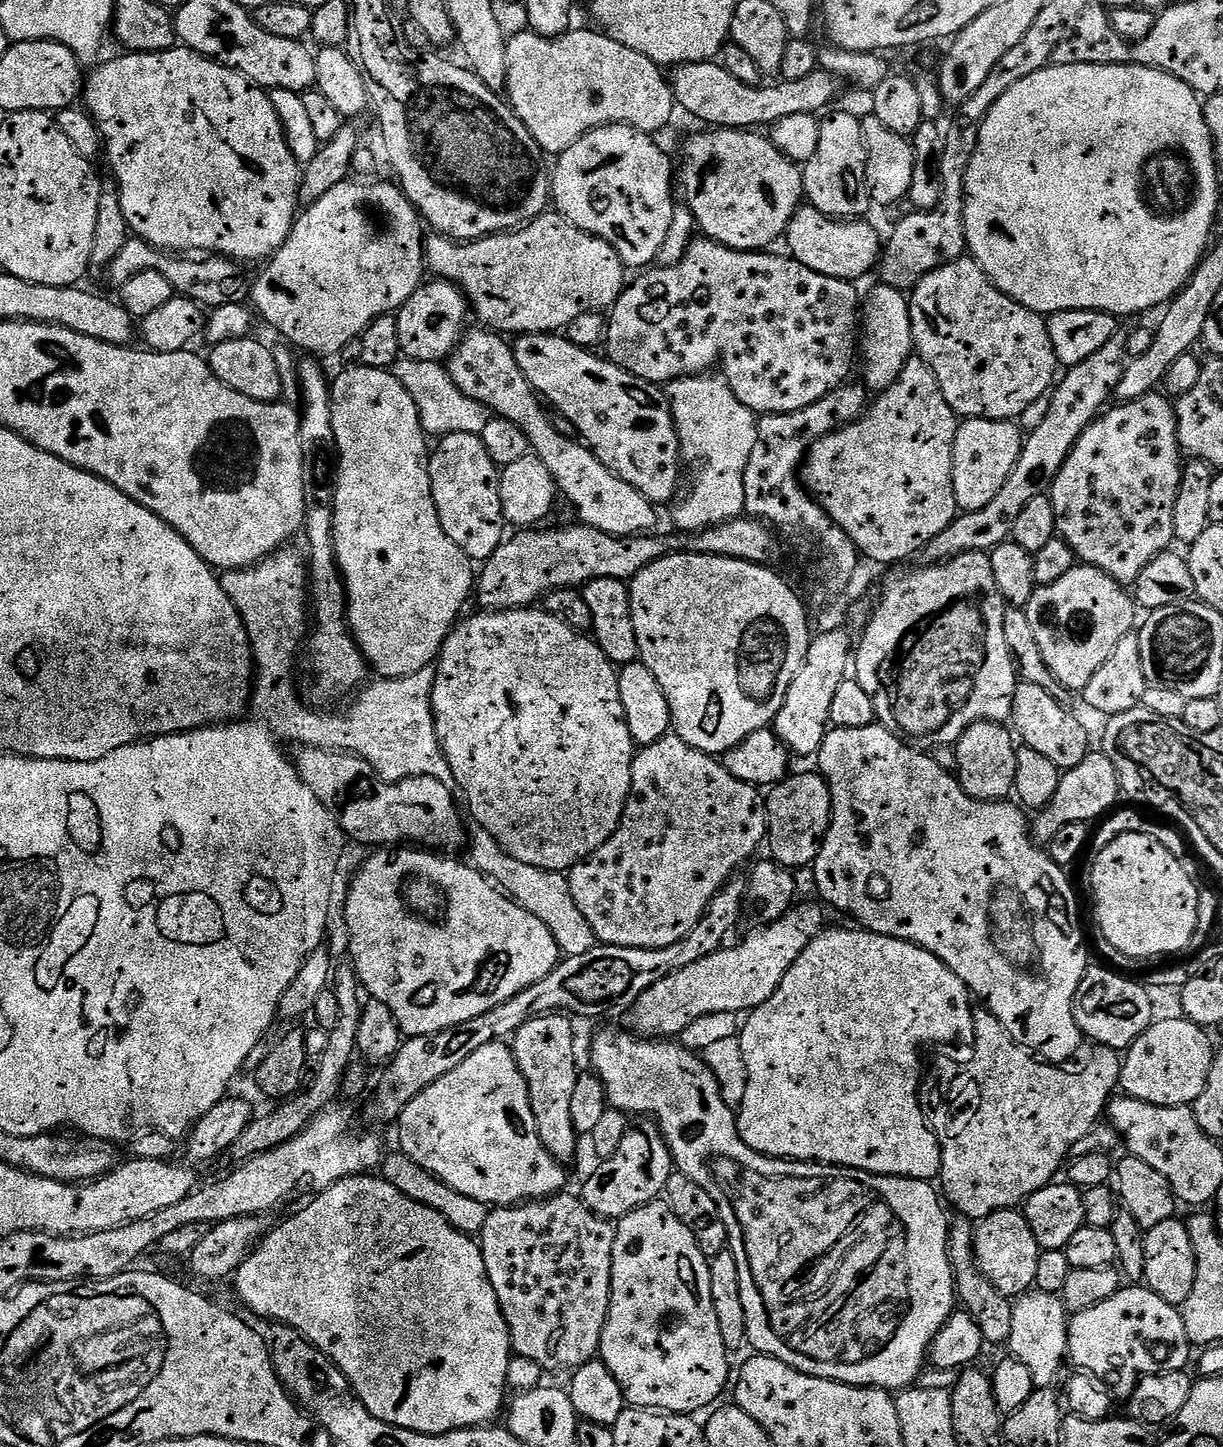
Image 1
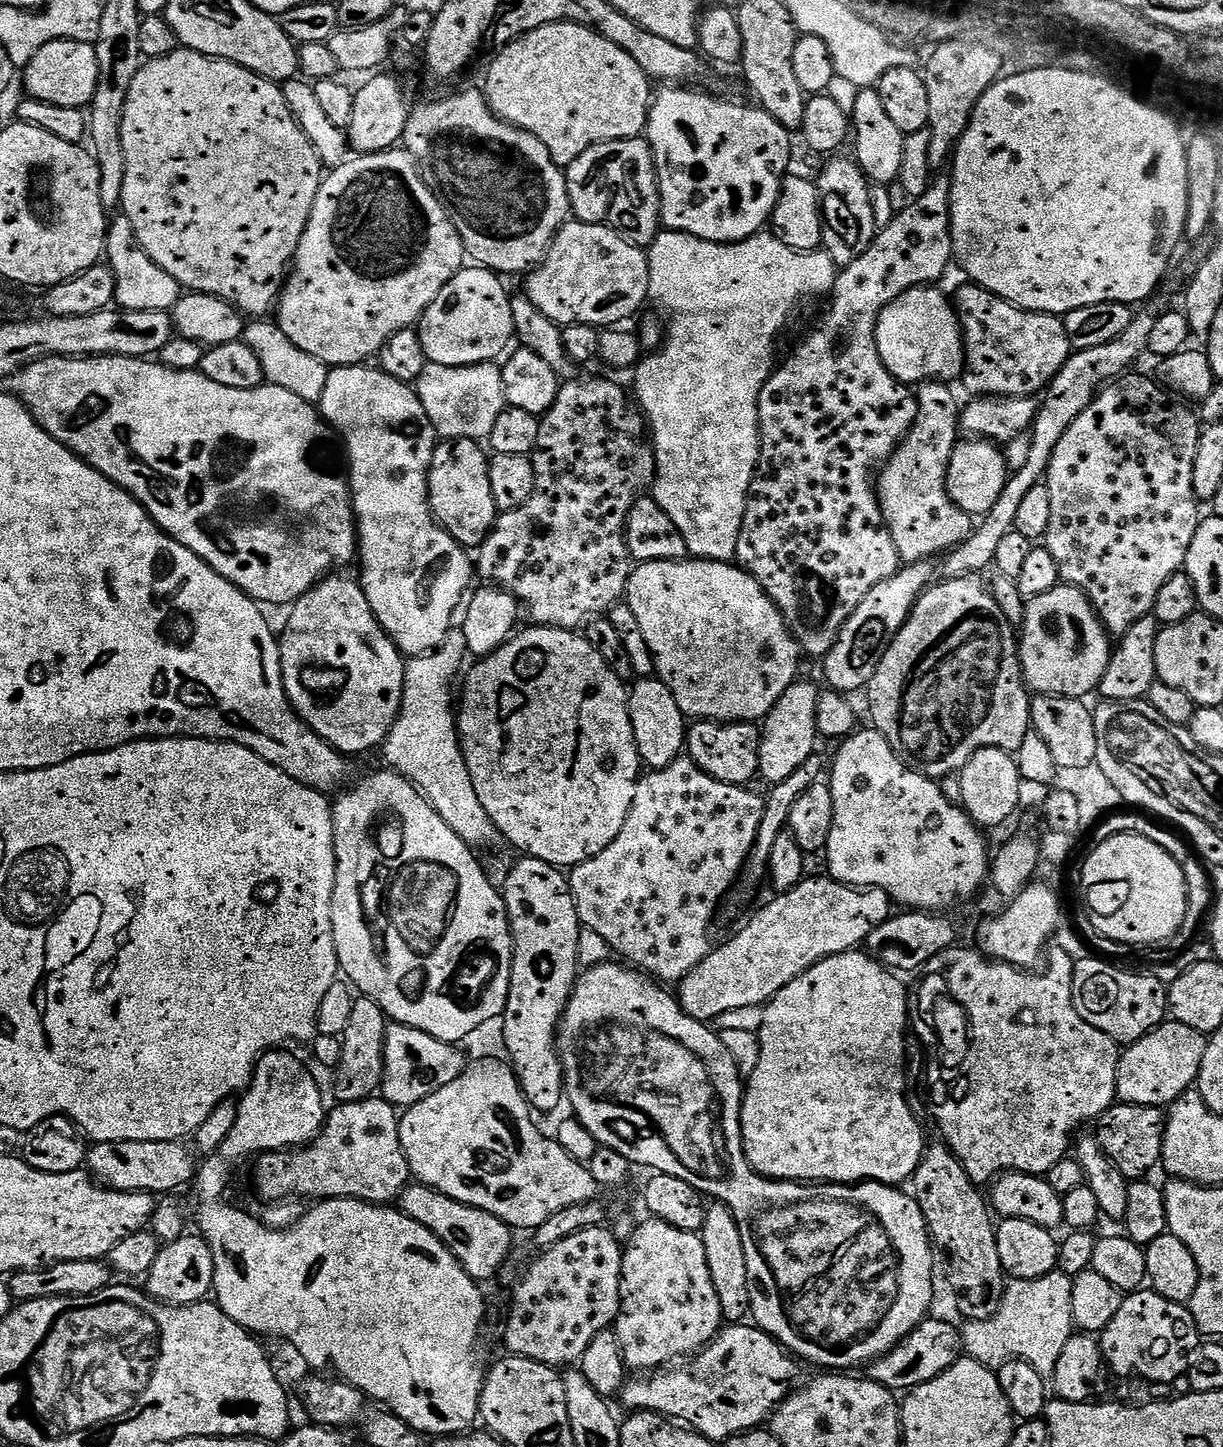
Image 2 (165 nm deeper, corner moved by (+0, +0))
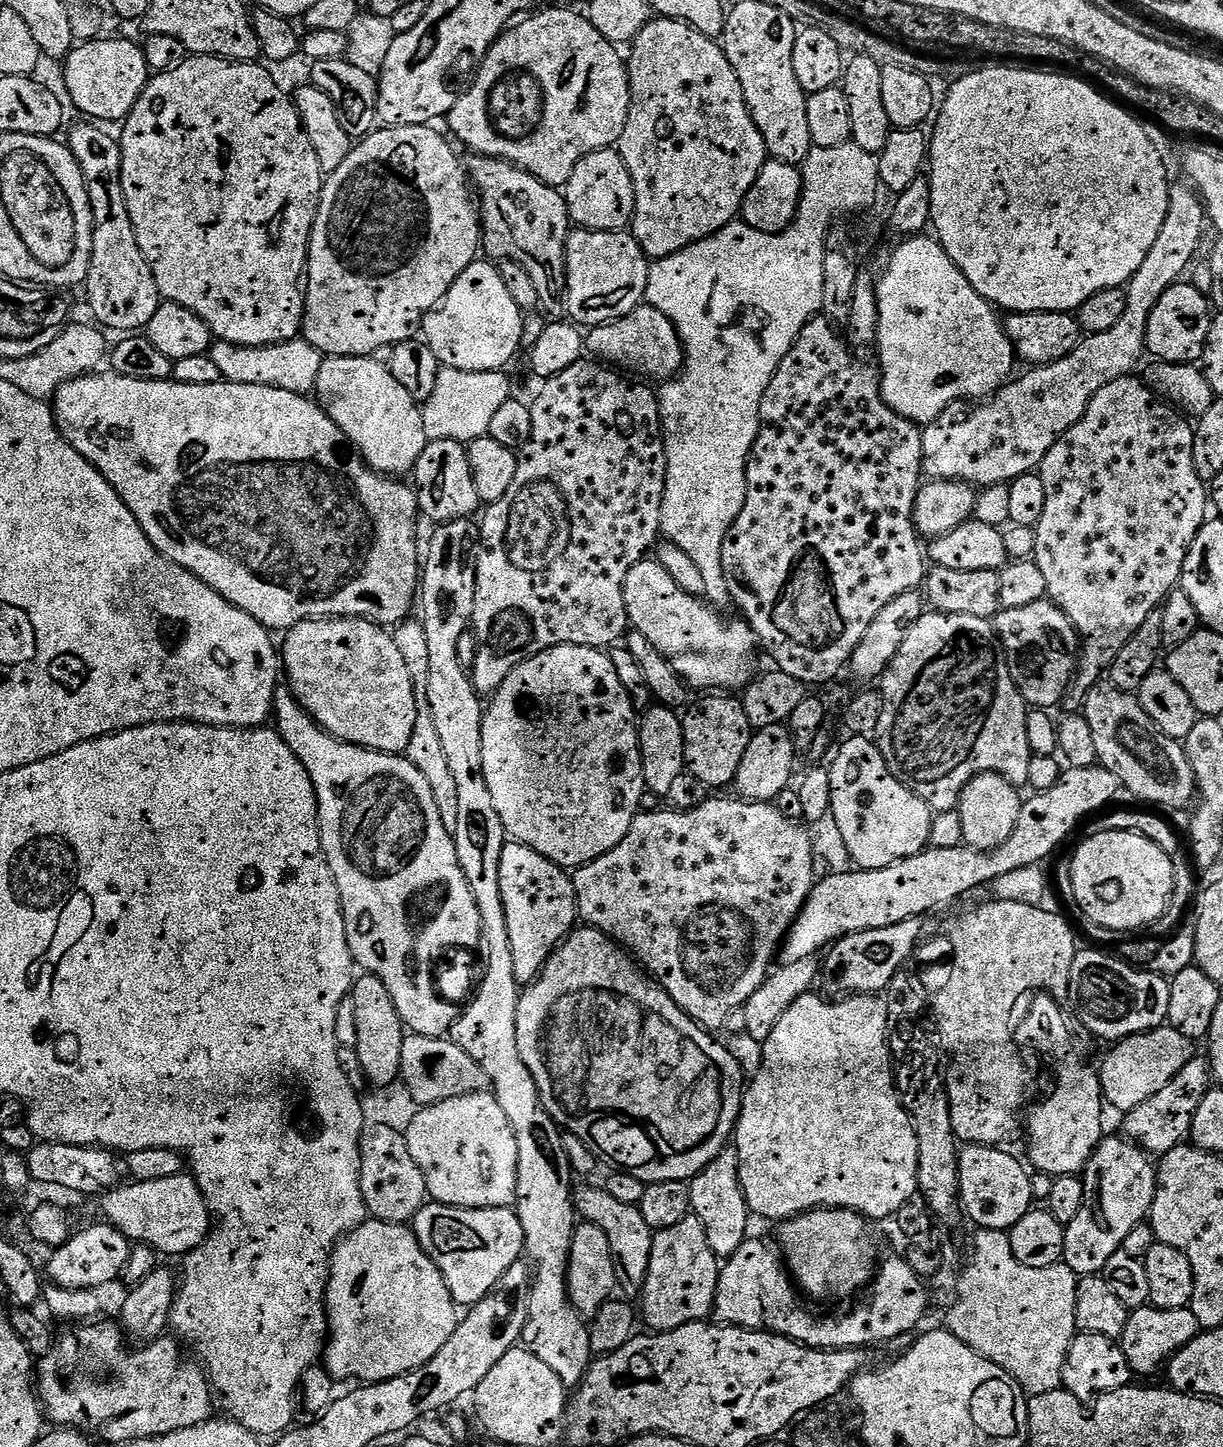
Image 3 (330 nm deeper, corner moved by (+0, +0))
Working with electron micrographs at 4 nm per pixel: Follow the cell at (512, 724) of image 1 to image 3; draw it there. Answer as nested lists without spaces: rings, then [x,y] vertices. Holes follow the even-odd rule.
[[[563,644],[557,648],[546,650],[526,662],[522,662],[498,686],[486,704],[484,721],[482,722],[482,771],[486,774],[486,786],[490,786],[490,795],[494,798],[494,807],[498,810],[498,818],[502,818],[505,833],[515,843],[530,846],[530,850],[538,850],[542,858],[554,862],[559,868],[575,870],[583,864],[602,858],[614,846],[626,838],[626,830],[630,830],[630,822],[642,811],[646,789],[644,786],[644,771],[642,770],[642,754],[640,753],[640,729],[638,713],[632,707],[632,698],[622,686],[618,674],[614,670],[614,662],[607,651],[586,646]]]

